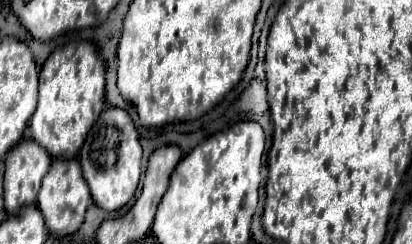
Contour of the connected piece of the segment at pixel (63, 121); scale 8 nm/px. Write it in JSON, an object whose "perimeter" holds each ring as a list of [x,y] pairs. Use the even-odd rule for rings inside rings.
{"perimeter":[[[90,41],[58,47],[44,61],[40,71],[38,107],[30,119],[30,135],[52,157],[72,157],[82,147],[88,129],[104,109],[104,73],[106,63]]]}

